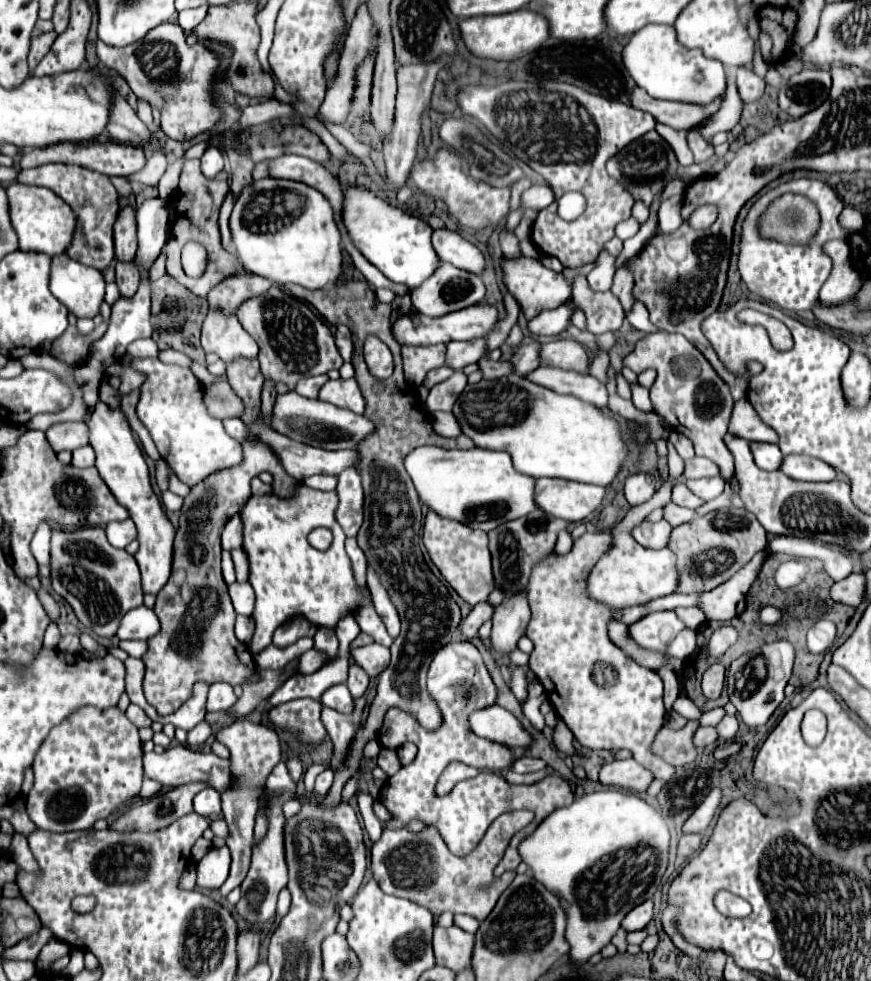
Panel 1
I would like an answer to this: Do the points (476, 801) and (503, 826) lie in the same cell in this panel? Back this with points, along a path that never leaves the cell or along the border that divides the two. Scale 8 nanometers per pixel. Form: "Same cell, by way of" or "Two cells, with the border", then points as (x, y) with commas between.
Two cells, with the border (471, 850), (481, 841), (481, 838), (485, 835), (486, 829), (488, 829), (490, 823), (493, 823), (501, 814), (525, 809), (534, 812), (535, 818)

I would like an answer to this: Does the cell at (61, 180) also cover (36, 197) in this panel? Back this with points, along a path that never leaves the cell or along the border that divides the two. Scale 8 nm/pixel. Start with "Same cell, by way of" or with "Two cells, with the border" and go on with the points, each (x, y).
Two cells, with the border (16, 181), (21, 184), (48, 188), (71, 207), (76, 216), (76, 224), (66, 253)

